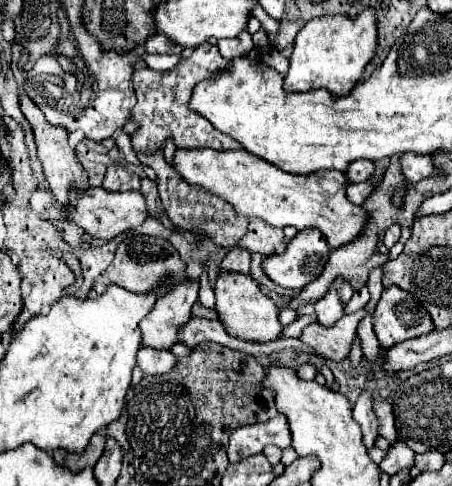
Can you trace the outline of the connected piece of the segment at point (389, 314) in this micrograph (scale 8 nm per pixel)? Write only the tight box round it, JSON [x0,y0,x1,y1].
[374,286,434,350]

